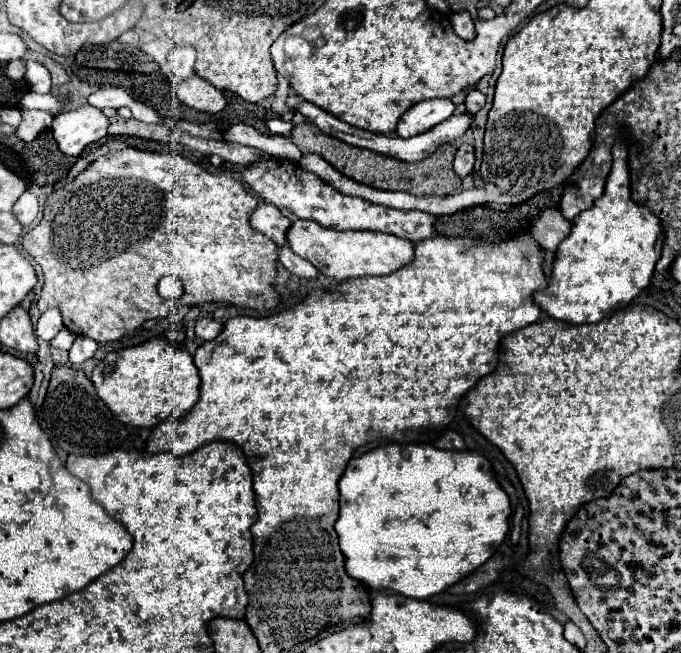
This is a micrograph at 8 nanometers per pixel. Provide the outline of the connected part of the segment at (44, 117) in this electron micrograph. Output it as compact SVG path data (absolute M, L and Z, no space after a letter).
M28 110L24 112L24 122L18 126L18 136L22 140L34 140L42 130L52 126L52 114L44 110Z

